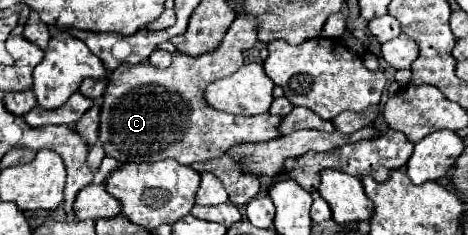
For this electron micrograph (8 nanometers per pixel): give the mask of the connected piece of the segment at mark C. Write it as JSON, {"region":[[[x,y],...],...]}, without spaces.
{"region":[[[238,17],[218,49],[210,53],[198,57],[176,53],[172,65],[166,69],[150,67],[146,61],[138,65],[120,65],[110,73],[100,109],[100,141],[106,155],[120,163],[152,163],[172,157],[182,165],[192,165],[222,157],[232,145],[278,139],[282,117],[272,113],[238,117],[212,109],[204,99],[208,83],[238,71],[244,65],[244,47],[254,47],[256,41],[256,21],[252,17]]]}

